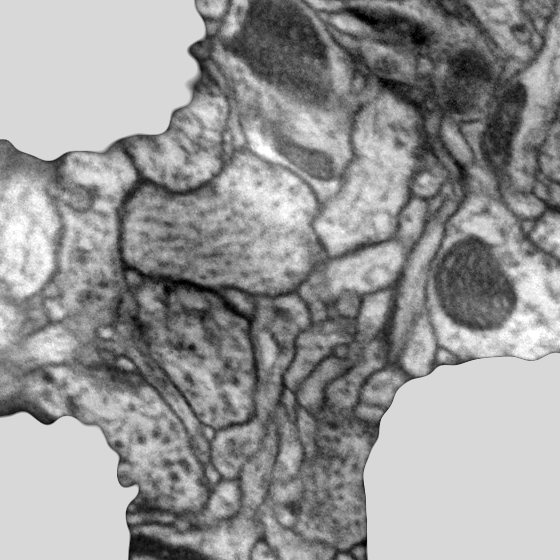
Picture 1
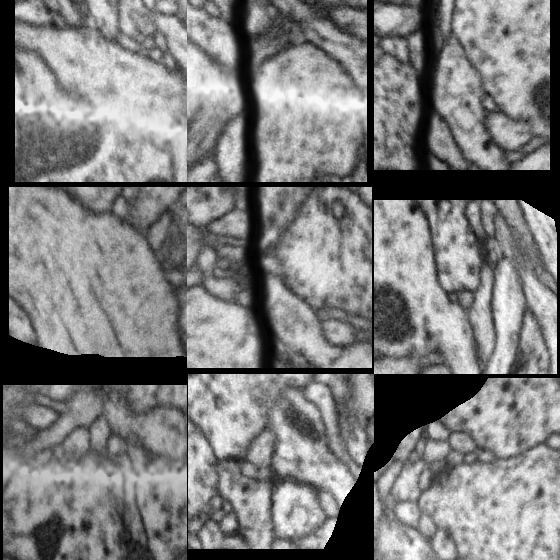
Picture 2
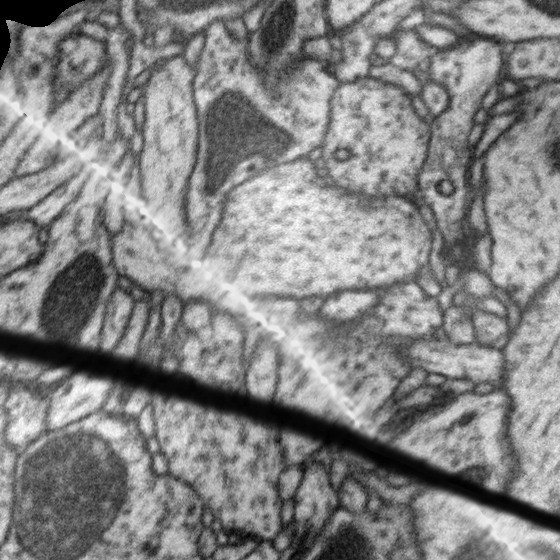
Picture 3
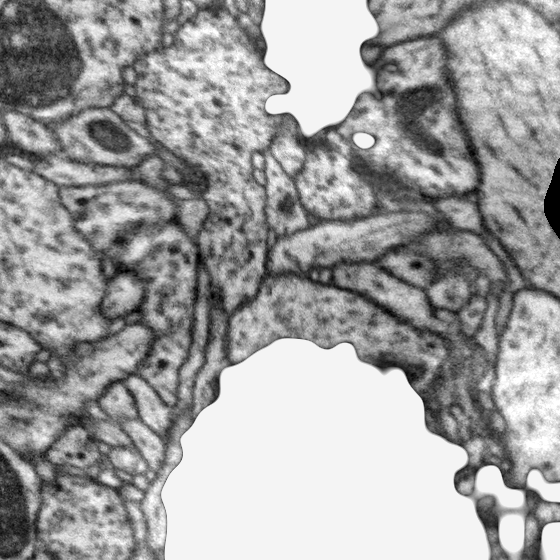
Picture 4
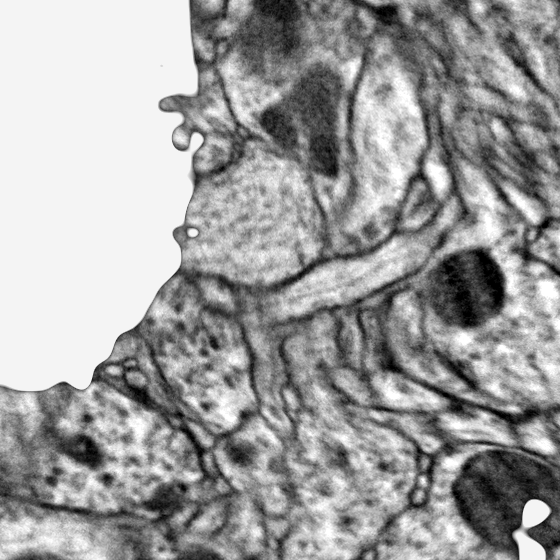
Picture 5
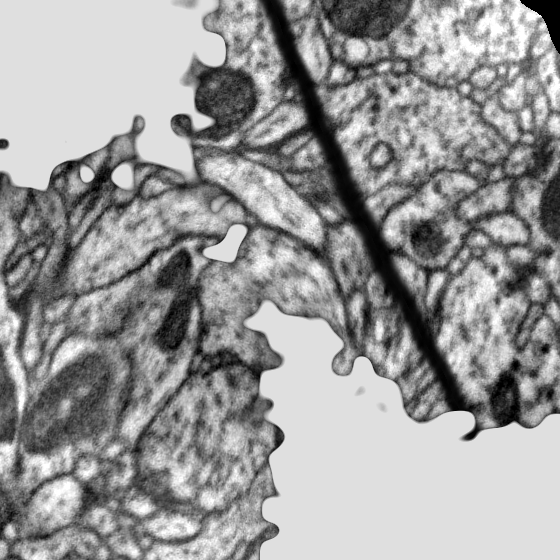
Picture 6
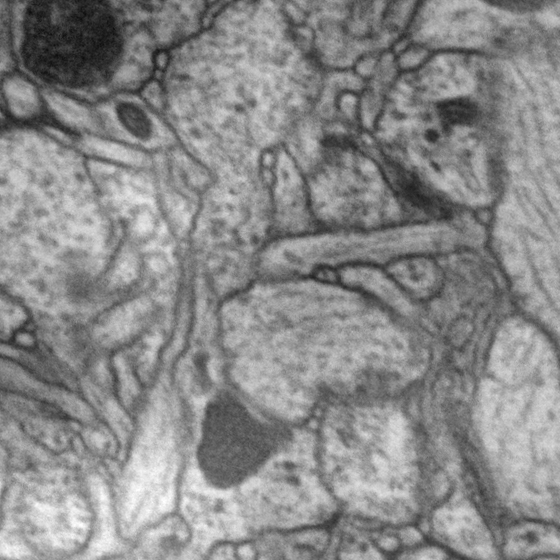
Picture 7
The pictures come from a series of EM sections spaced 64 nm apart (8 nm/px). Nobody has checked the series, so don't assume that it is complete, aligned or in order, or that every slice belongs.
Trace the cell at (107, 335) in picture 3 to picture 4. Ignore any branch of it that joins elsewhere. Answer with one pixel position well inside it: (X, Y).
(123, 296)

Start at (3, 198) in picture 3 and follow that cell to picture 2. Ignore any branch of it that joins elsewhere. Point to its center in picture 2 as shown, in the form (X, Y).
(508, 305)

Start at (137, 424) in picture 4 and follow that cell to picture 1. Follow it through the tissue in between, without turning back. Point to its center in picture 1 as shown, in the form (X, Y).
(515, 317)

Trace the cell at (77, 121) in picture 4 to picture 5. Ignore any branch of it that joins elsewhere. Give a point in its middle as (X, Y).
(430, 439)

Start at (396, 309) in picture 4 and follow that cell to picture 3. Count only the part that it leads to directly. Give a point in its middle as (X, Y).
(349, 304)

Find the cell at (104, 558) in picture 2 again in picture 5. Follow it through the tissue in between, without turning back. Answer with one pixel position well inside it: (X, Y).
(102, 449)

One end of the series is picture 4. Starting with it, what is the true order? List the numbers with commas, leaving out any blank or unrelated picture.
4, 7, 2, 3, 5, 6, 1

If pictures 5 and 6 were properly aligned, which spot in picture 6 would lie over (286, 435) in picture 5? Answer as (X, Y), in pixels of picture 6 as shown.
(380, 204)

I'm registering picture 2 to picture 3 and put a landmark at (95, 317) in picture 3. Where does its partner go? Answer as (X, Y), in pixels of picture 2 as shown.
(519, 115)

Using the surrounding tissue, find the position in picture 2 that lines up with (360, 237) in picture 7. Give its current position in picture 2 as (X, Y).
(195, 122)

